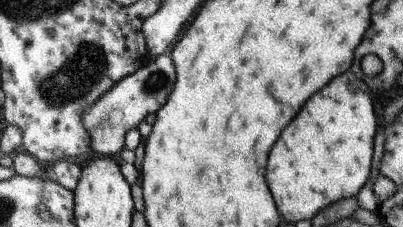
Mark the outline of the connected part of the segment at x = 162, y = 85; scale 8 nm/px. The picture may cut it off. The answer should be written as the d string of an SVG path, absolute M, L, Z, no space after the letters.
M169 53L157 56L150 64L134 71L120 83L117 83L106 95L103 95L91 108L82 114L82 124L91 133L91 150L94 155L114 156L124 146L124 134L134 129L144 116L156 114L164 106L164 102L171 96L176 82L175 61Z

